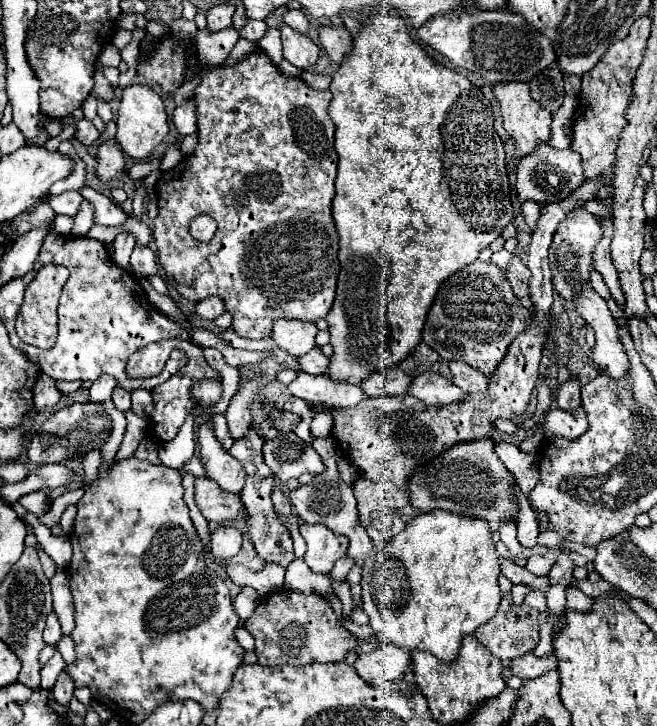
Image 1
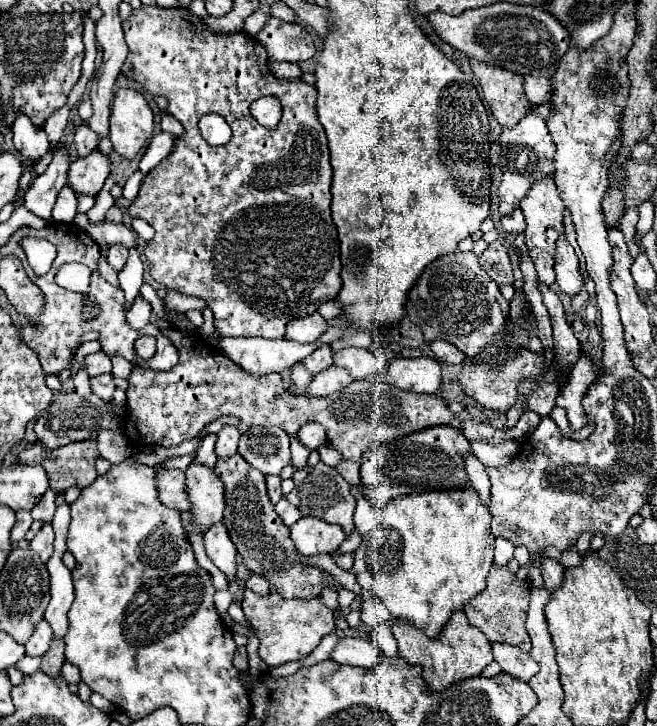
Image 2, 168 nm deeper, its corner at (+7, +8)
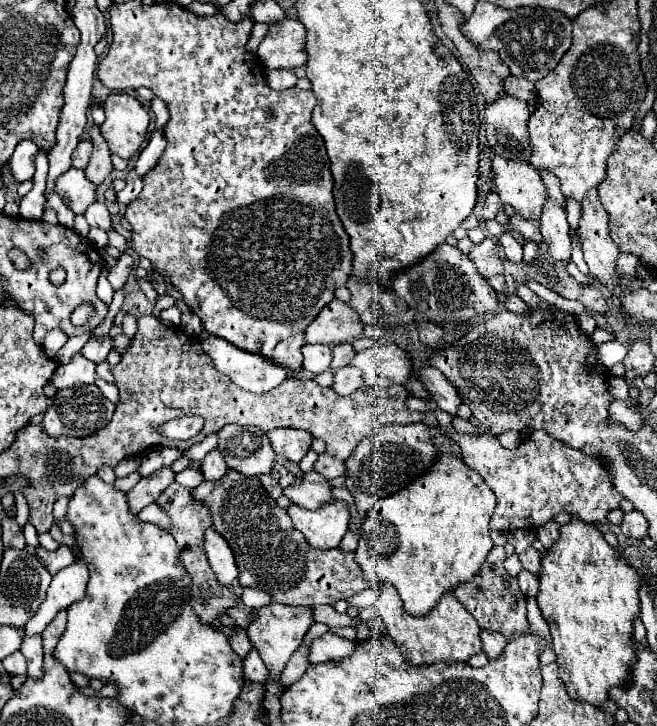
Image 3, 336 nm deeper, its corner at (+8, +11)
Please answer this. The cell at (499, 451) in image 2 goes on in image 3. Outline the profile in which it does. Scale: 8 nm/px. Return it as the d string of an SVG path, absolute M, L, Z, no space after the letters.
M461 417L453 419L453 427L455 427L455 431L457 431L457 433L467 433L467 435L481 435L477 425L473 425L471 421L467 421L467 419L461 419Z

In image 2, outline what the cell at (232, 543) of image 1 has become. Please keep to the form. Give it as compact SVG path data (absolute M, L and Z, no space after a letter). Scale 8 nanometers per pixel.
M214 524L204 536L204 548L208 558L226 574L228 584L236 580L236 548L228 536L224 524Z

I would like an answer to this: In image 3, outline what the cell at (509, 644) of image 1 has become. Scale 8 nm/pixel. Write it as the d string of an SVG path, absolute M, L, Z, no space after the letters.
M493 547L483 563L481 573L475 577L475 581L459 585L457 591L453 591L453 593L465 605L465 609L477 619L481 629L499 631L507 639L515 639L515 637L525 635L525 631L529 629L529 623L527 623L527 615L525 615L525 595L521 593L517 579L505 571L505 567L503 567L505 557L507 555L505 555L503 547Z

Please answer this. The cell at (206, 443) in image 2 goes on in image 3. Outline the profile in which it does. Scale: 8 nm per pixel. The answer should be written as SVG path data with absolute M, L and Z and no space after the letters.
M191 461L191 465L185 471L181 471L181 473L175 475L175 481L181 483L181 485L185 485L185 487L189 487L189 489L195 489L203 481L203 473L199 469L199 463Z

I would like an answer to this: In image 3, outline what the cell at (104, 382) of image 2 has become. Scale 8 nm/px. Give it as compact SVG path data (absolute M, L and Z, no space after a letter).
M77 353L69 365L61 365L57 367L55 375L53 375L53 385L57 389L71 389L77 385L91 385L97 379L97 365L93 365L91 361L85 361L85 357L81 357L81 353Z

